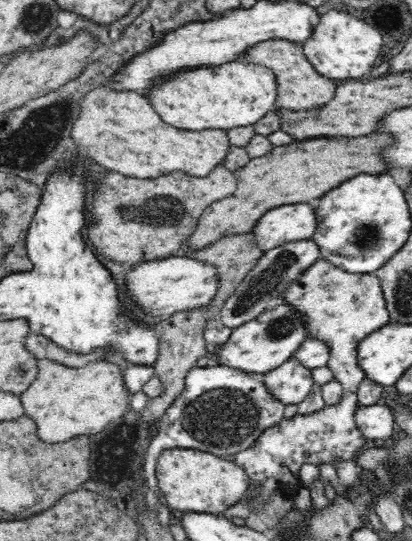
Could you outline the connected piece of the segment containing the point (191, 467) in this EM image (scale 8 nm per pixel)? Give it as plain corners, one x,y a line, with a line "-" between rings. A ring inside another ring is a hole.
172,448
163,451
156,461
159,486
168,506
175,510
211,512
215,515
224,513
246,496
252,484
249,473
232,457
225,458
194,448

